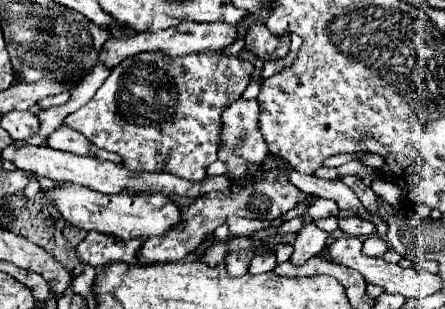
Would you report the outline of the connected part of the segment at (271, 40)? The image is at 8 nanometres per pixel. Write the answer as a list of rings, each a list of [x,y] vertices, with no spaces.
[[[250,25],[246,49],[254,51],[262,61],[286,57],[290,51],[290,35],[270,35],[266,25]]]

